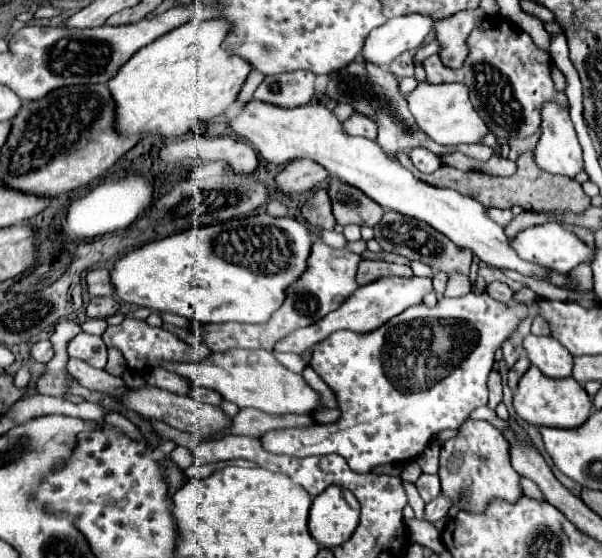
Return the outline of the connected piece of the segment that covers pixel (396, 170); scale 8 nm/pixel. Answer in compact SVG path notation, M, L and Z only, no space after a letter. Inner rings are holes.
M249 101L241 111L231 119L231 129L247 139L257 153L269 163L289 163L293 159L313 159L323 165L331 175L341 181L361 189L367 197L379 203L383 209L393 209L397 213L421 219L433 229L439 229L455 245L471 249L481 261L491 263L499 269L513 269L535 281L547 281L561 289L575 291L577 283L567 273L551 271L547 267L537 267L537 263L527 263L519 259L517 251L511 247L511 237L505 235L503 227L487 217L487 207L477 199L461 195L453 189L439 189L427 185L413 177L399 161L387 157L383 149L365 137L353 137L343 131L343 125L335 115L321 103L307 103L301 107L273 107L273 103Z

